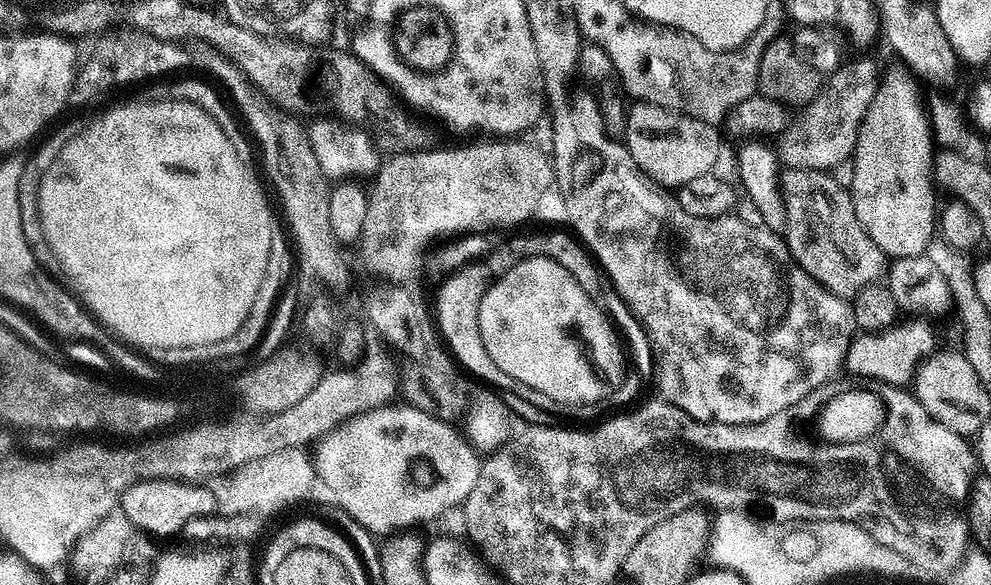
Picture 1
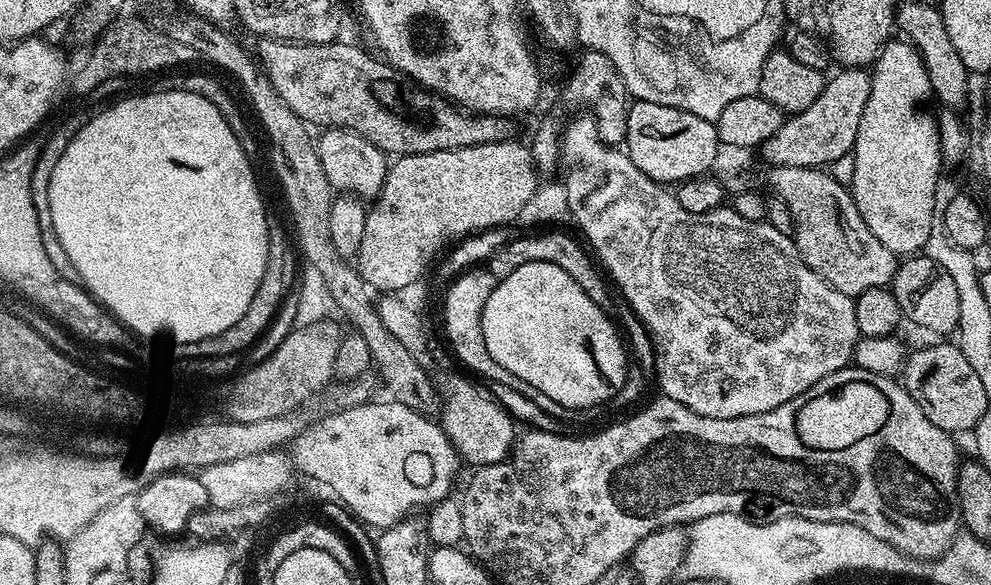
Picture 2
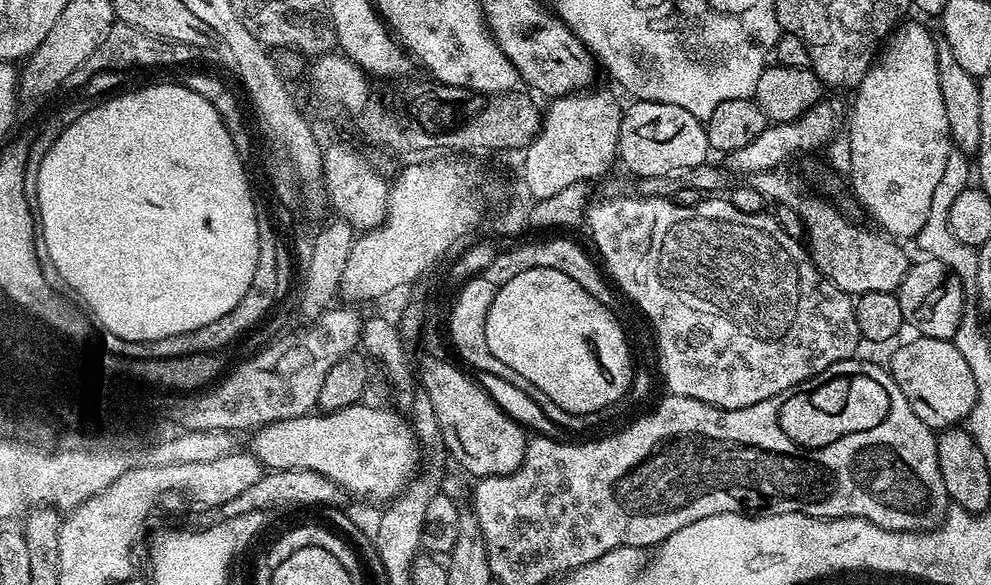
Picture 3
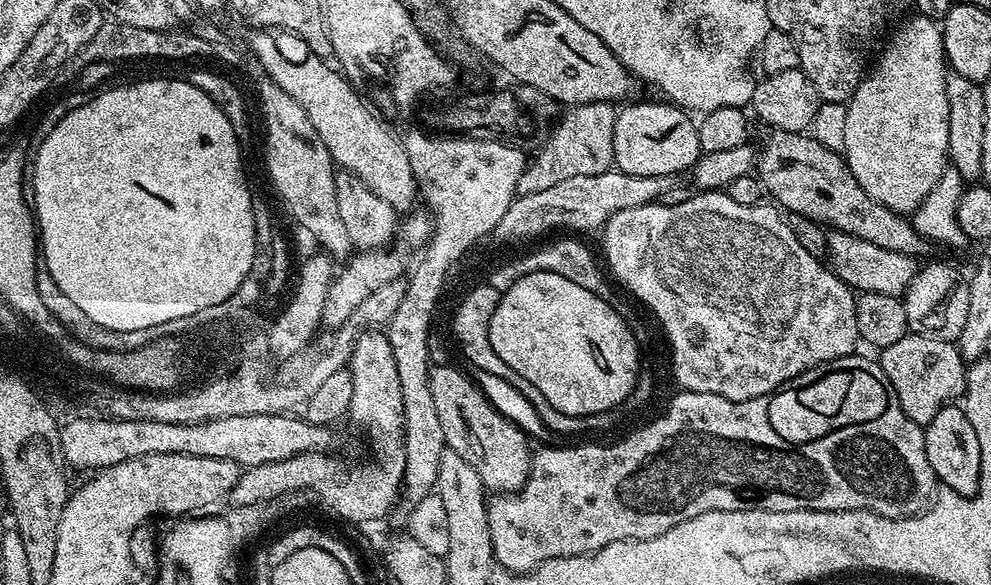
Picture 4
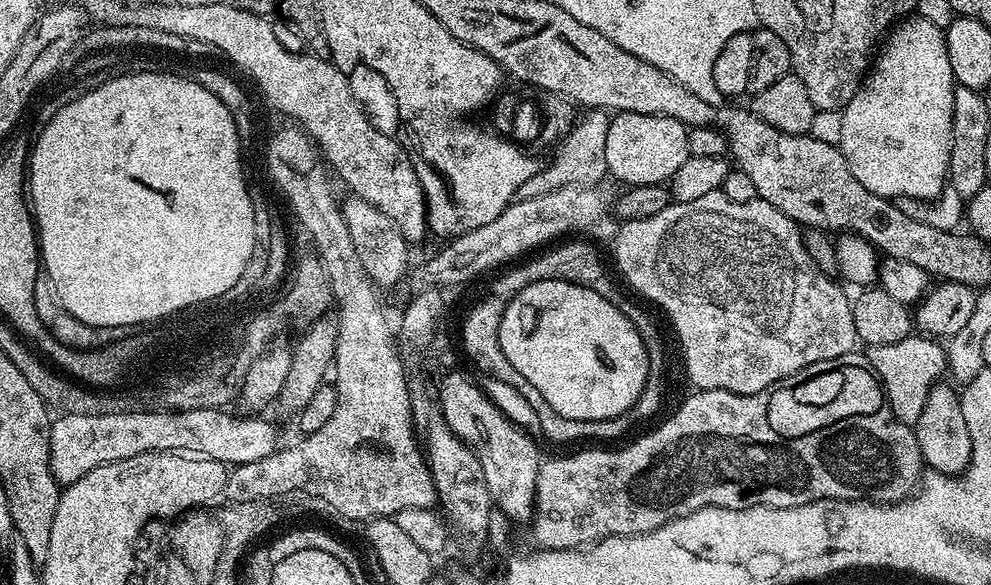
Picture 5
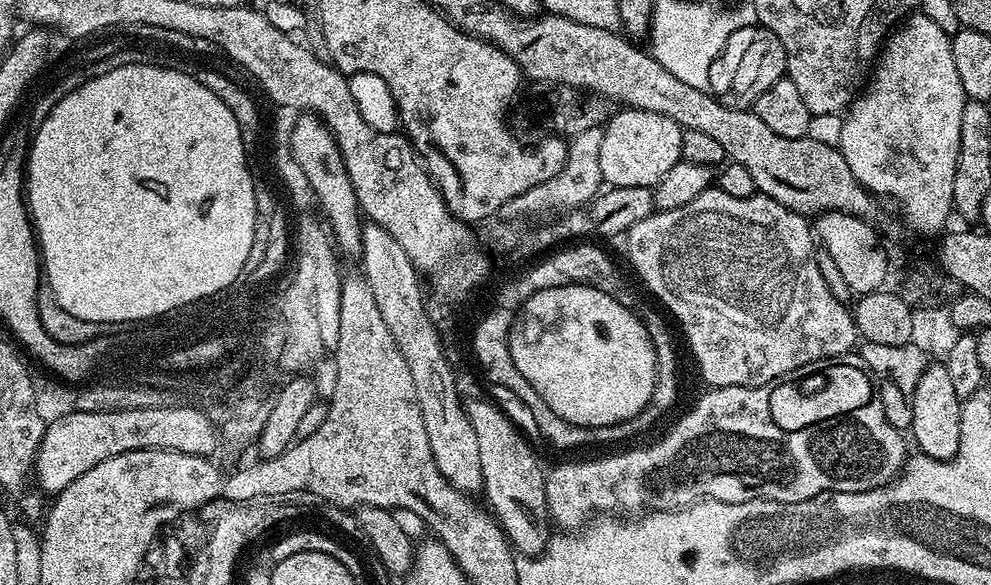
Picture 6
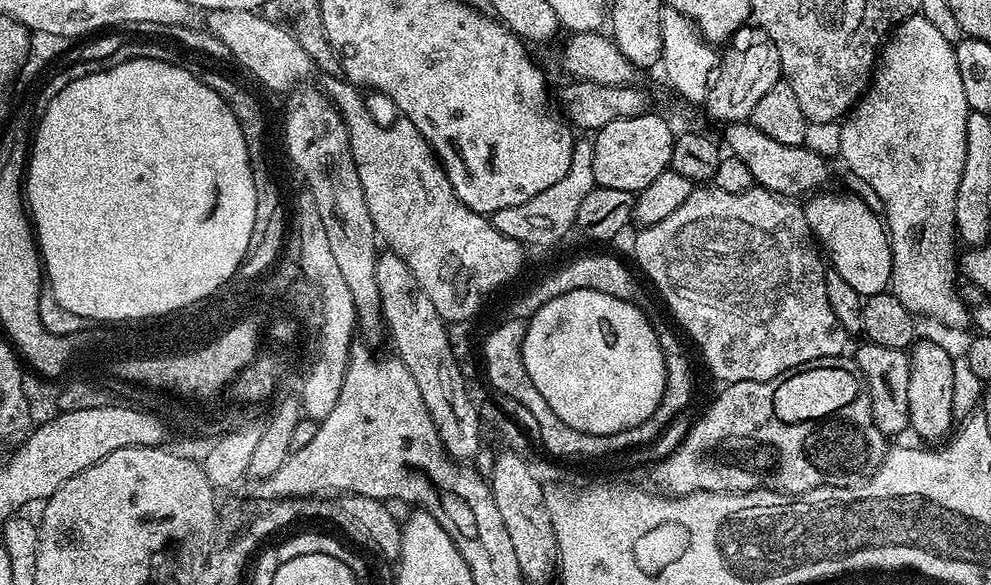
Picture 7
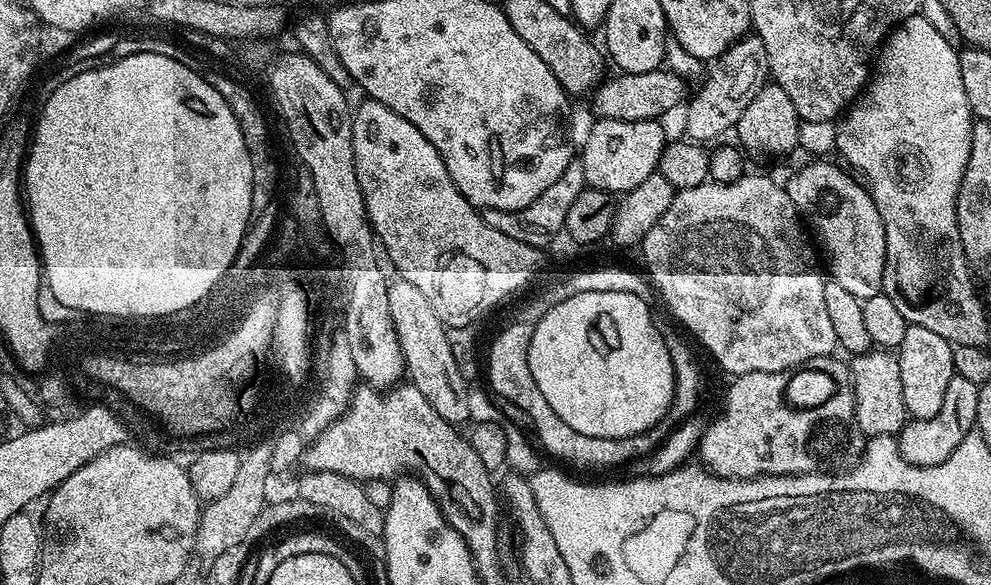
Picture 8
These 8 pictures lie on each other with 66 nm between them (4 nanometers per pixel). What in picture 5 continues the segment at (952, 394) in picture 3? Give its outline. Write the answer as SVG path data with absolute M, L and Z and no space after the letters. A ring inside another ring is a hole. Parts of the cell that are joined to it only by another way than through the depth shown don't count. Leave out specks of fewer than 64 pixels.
M913 334L902 338L902 342L890 342L890 346L871 346L867 349L866 360L876 369L876 375L888 395L892 415L902 423L915 426L922 418L926 398L936 384L941 383L948 366L948 353L943 343L924 334Z

